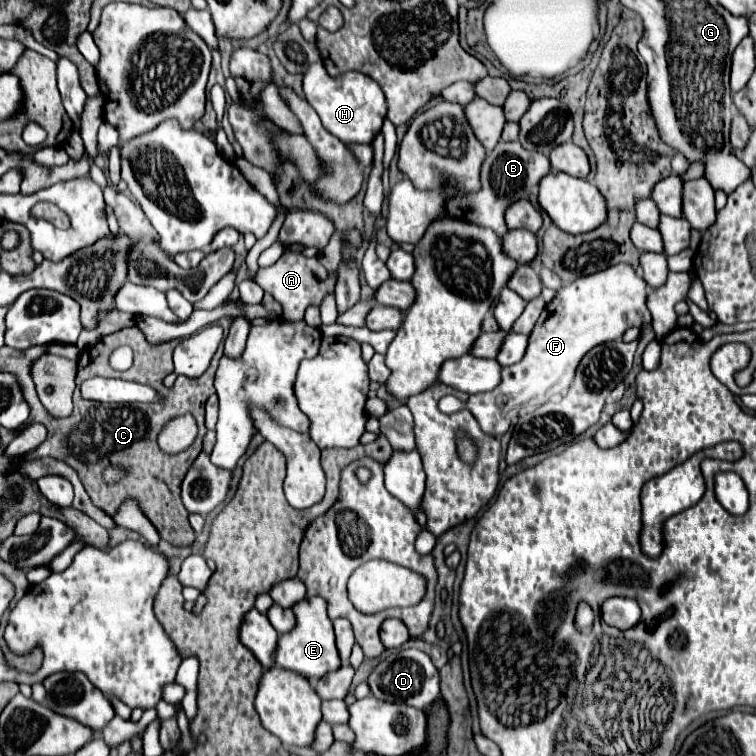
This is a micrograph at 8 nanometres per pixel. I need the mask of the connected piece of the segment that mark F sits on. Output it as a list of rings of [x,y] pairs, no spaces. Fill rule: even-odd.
[[[619,263],[617,267],[609,267],[597,275],[577,279],[575,283],[561,287],[555,299],[545,307],[535,329],[531,331],[525,359],[513,367],[503,369],[499,387],[489,393],[471,395],[466,403],[453,395],[444,396],[439,400],[438,408],[442,413],[450,415],[467,407],[487,435],[501,437],[509,429],[511,419],[517,415],[523,403],[539,395],[543,395],[545,403],[551,395],[569,389],[577,363],[591,347],[597,343],[621,339],[629,327],[643,329],[649,323],[651,313],[647,309],[647,283],[633,267]]]

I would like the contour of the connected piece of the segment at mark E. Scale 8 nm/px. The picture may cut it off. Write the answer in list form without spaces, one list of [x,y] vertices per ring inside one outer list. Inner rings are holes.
[[[303,599],[293,607],[297,615],[297,627],[289,635],[281,635],[277,643],[277,655],[275,663],[277,667],[283,667],[287,671],[295,671],[303,675],[305,679],[321,679],[331,671],[337,671],[341,667],[341,657],[335,647],[335,633],[331,619],[327,617],[327,607],[323,599]]]

